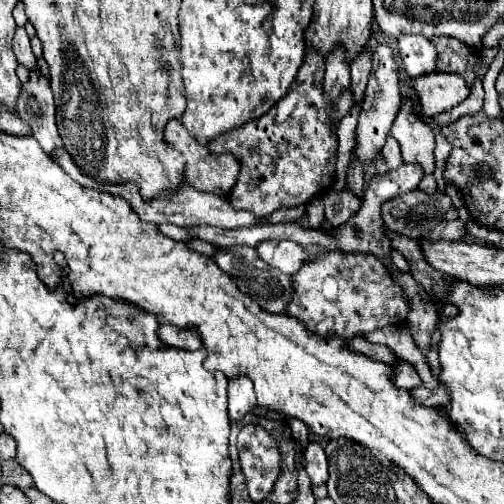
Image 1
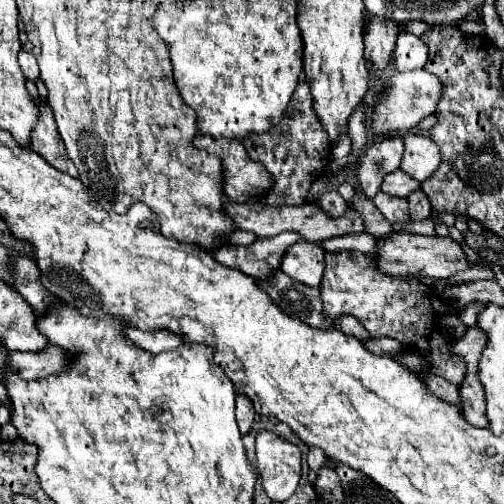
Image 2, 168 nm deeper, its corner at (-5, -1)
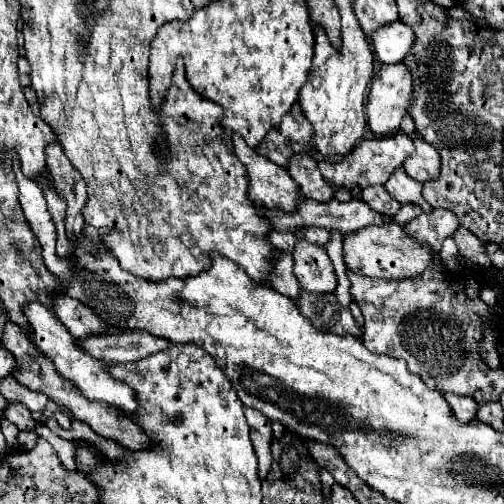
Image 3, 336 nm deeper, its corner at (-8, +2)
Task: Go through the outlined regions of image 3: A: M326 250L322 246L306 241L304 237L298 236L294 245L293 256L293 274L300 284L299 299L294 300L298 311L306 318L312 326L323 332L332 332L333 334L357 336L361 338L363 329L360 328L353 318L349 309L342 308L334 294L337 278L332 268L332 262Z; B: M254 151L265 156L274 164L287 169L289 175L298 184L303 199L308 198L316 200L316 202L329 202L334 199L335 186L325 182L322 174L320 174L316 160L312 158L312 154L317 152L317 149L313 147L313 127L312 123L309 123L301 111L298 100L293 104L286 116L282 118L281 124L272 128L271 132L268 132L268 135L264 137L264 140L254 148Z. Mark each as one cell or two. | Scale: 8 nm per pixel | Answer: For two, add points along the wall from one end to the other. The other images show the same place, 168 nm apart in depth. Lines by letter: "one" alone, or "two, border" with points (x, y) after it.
A: two, border (300, 287), (314, 293), (333, 293)
B: two, border (311, 155), (296, 153), (288, 161), (287, 168)

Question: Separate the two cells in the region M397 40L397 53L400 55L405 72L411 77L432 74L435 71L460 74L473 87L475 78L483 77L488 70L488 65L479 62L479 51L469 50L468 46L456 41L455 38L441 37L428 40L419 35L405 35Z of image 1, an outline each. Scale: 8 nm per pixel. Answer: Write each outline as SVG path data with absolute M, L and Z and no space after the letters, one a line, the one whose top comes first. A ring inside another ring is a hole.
M405 35L397 40L397 53L408 75L419 77L437 71L439 55L431 40L419 35Z
M441 37L431 42L436 46L439 55L437 71L460 74L471 87L476 77L486 74L488 65L479 62L479 51L469 50L468 46L455 38Z

